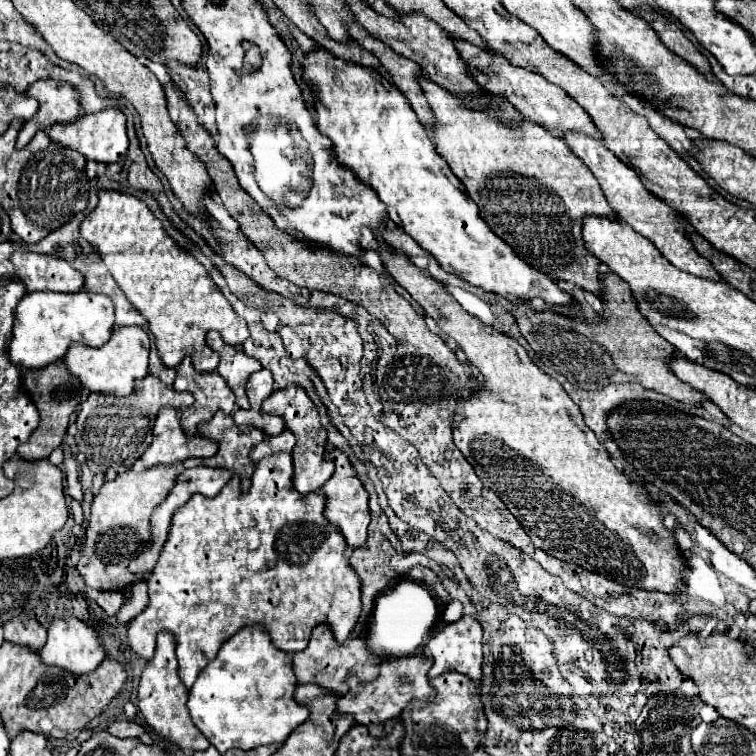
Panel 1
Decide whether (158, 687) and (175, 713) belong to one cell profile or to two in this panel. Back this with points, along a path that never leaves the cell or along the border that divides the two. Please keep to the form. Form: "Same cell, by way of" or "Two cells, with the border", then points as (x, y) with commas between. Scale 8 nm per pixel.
Same cell, by way of (170, 698)

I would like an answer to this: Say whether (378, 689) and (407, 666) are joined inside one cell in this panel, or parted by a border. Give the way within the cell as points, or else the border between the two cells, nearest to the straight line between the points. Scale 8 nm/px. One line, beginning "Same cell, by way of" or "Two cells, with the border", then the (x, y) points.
Same cell, by way of (392, 677)

